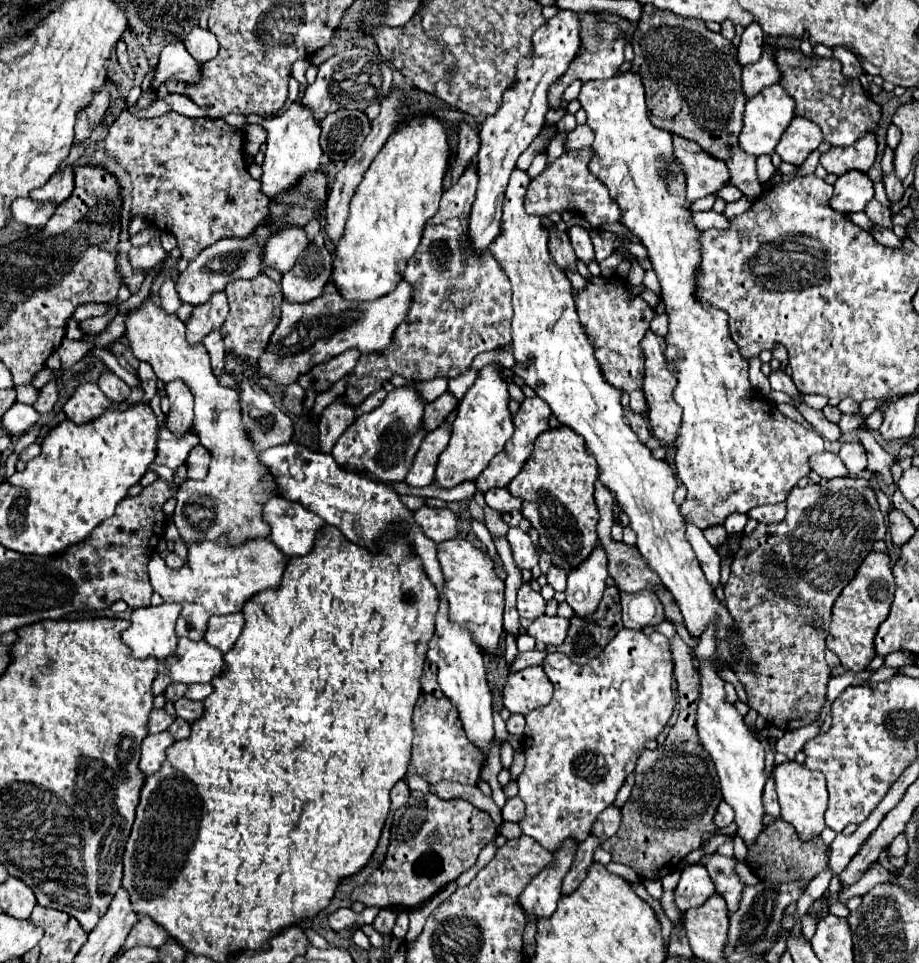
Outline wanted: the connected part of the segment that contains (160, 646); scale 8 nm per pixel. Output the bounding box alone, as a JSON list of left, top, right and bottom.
[122,604,178,660]

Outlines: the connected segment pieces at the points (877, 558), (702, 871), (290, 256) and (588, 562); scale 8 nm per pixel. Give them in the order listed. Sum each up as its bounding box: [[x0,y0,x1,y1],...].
[[826,550,896,672],[674,866,714,912],[264,226,308,274],[566,546,608,616]]

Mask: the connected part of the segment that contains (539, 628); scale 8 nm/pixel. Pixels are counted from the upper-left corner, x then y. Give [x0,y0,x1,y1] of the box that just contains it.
[526,616,568,646]

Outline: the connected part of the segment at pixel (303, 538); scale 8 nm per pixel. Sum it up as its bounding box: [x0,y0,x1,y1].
[262,496,324,556]

